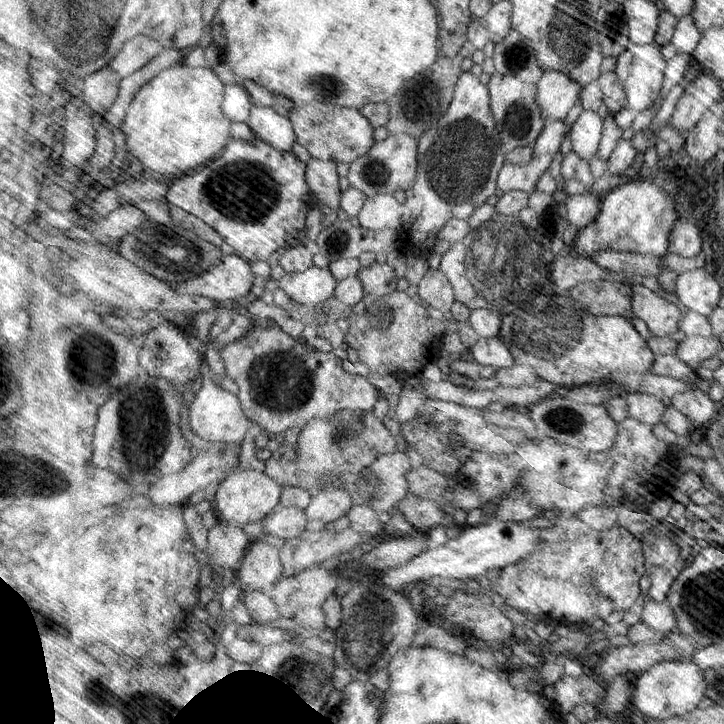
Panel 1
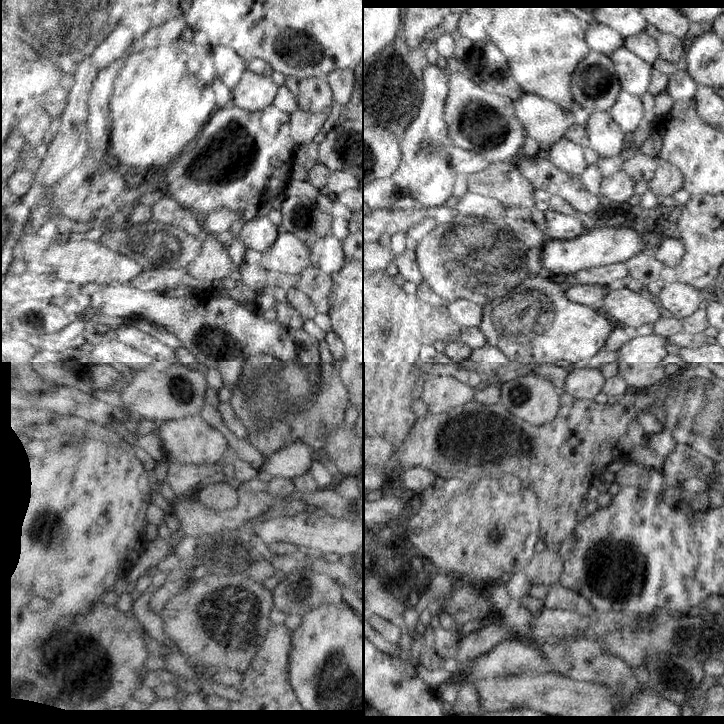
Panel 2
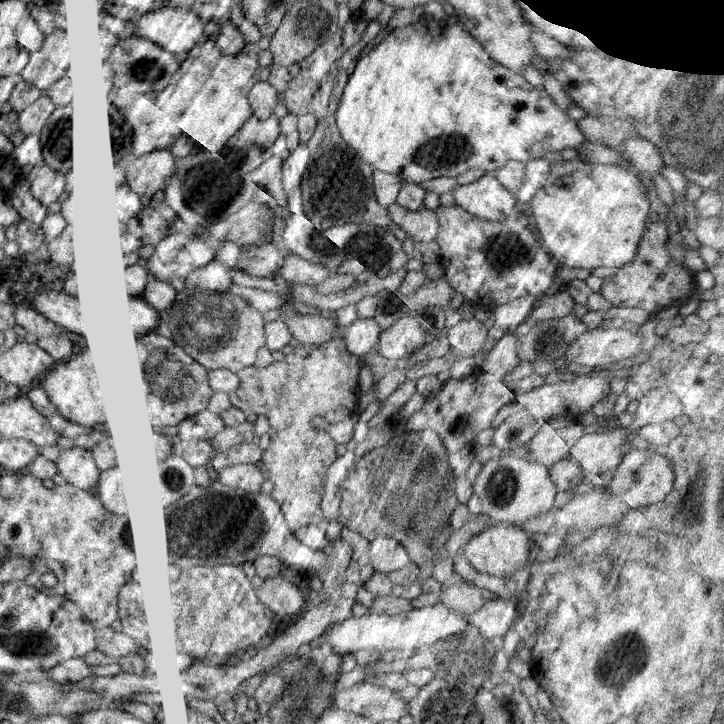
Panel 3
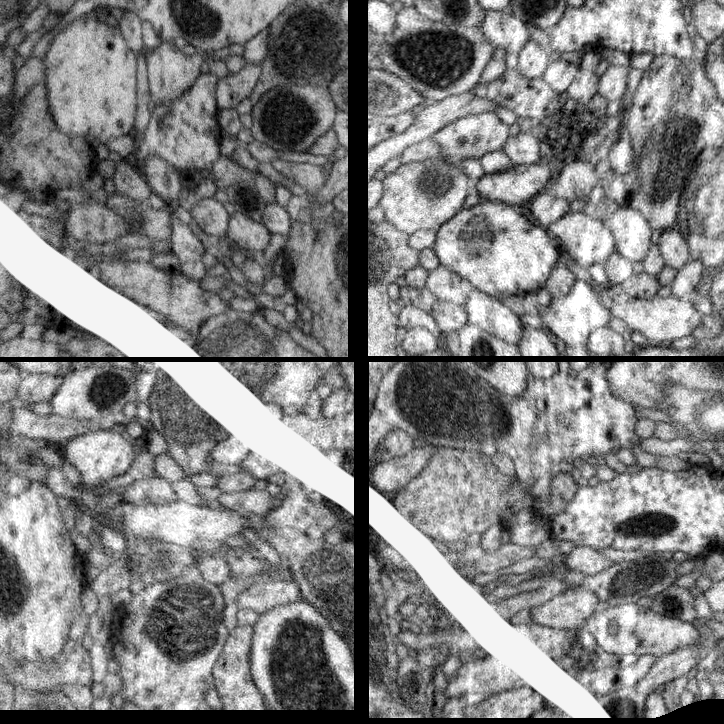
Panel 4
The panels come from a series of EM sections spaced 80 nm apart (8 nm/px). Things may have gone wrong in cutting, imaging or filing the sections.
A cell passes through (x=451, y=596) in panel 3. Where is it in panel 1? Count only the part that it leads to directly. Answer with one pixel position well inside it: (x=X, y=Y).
(x=263, y=565)

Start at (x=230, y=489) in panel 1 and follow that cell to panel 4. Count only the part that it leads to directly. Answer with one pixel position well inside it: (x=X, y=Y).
(x=105, y=454)

